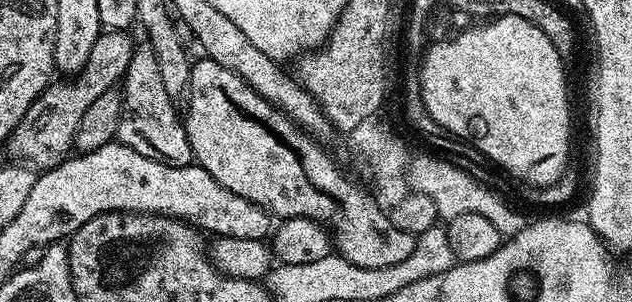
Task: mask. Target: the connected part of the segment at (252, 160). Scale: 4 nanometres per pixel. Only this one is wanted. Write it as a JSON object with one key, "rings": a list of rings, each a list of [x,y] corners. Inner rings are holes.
{"rings":[[[196,60],[191,66],[186,101],[183,125],[187,129],[194,164],[209,171],[221,187],[233,191],[233,195],[241,195],[241,199],[249,199],[249,203],[257,203],[276,218],[304,217],[318,221],[333,234],[333,245],[338,255],[359,267],[389,267],[404,262],[414,253],[416,234],[401,231],[392,223],[385,209],[339,170],[338,163],[319,146],[322,144],[316,138],[303,132],[275,105],[257,95],[241,75],[221,67],[221,63],[216,61]]]}

